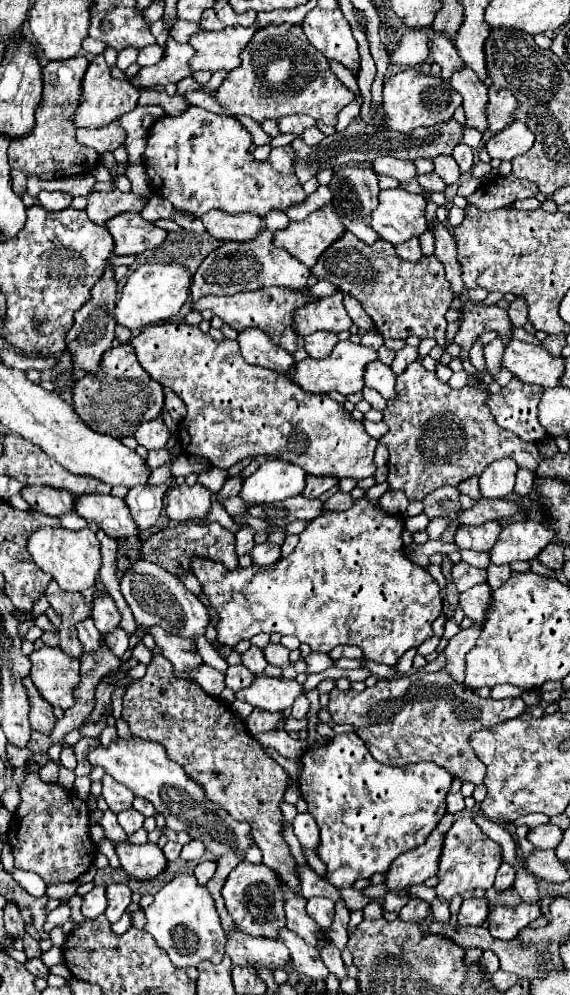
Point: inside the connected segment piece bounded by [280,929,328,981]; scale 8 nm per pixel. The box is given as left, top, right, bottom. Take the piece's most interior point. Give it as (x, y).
(306, 959)

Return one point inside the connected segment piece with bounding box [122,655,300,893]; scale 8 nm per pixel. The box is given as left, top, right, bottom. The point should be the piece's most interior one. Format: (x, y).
(201, 732)

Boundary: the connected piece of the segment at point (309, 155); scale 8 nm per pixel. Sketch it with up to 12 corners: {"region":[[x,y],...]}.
{"region":[[354,119],[310,147],[292,141],[300,183],[322,169],[452,155],[462,127],[450,119],[412,133]]}

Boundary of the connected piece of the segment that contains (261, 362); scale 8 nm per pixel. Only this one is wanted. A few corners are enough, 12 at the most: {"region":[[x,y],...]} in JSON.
{"region":[[260,329],[238,335],[250,365],[292,373],[294,357]]}

